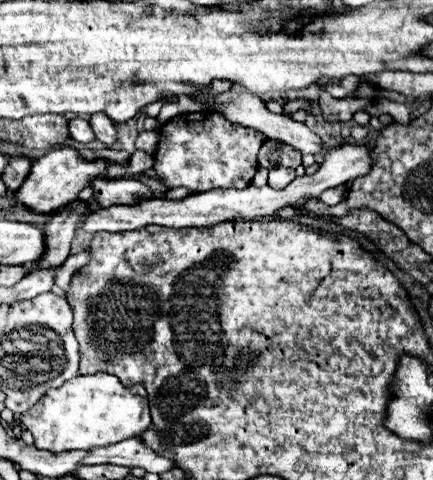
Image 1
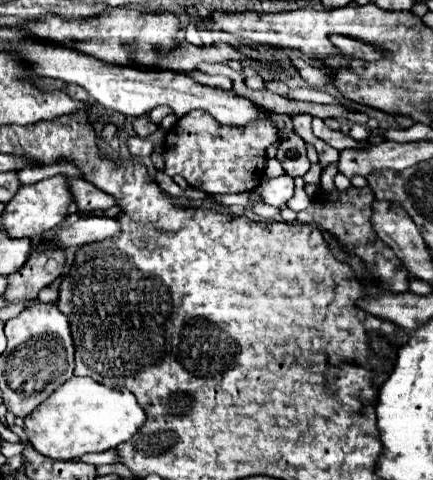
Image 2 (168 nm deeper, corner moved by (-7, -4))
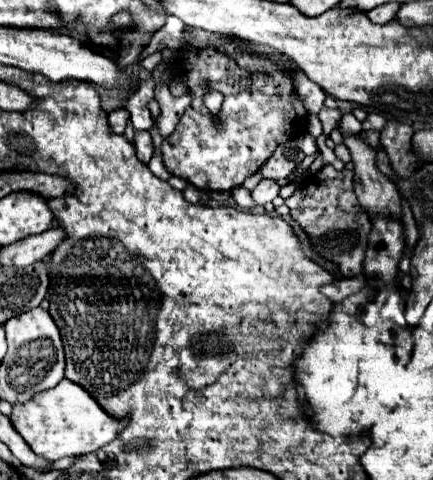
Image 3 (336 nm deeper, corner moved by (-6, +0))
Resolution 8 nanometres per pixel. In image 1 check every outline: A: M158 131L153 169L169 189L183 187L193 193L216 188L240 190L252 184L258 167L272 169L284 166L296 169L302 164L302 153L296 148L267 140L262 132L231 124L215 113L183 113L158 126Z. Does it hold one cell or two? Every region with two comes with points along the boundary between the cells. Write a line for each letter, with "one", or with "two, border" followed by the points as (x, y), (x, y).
A: two, border (267, 140), (259, 148), (256, 156), (259, 166)

